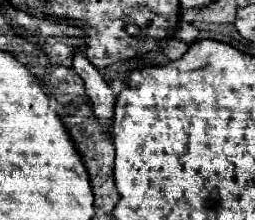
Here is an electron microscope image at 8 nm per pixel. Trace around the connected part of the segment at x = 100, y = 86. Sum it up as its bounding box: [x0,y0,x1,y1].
[73,53,115,125]

